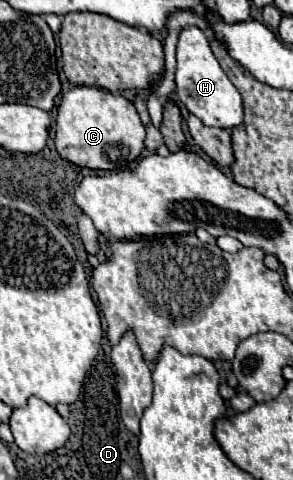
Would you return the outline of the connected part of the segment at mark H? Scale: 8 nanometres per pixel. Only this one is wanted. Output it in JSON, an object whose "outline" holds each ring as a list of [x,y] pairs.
{"outline":[[[184,27],[176,47],[176,93],[188,113],[196,115],[208,127],[234,129],[242,123],[242,97],[212,55],[206,35],[198,27]]]}

